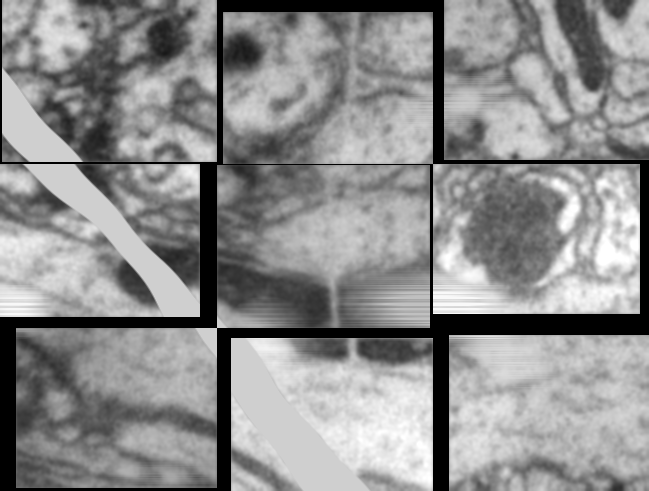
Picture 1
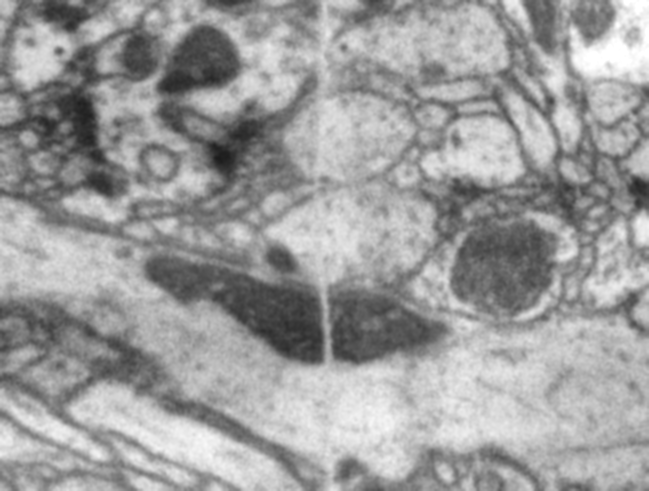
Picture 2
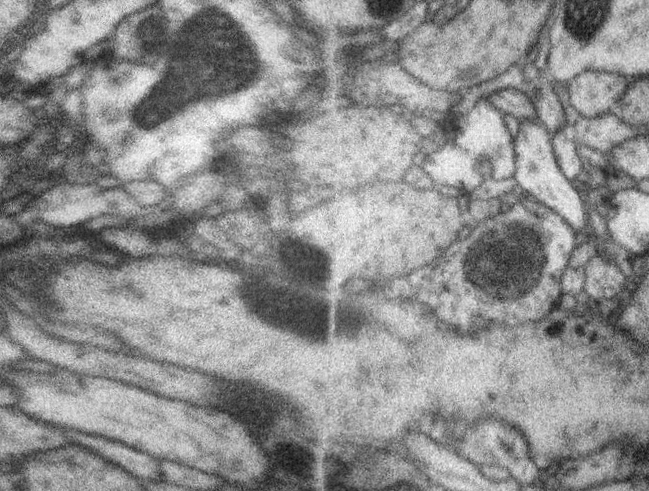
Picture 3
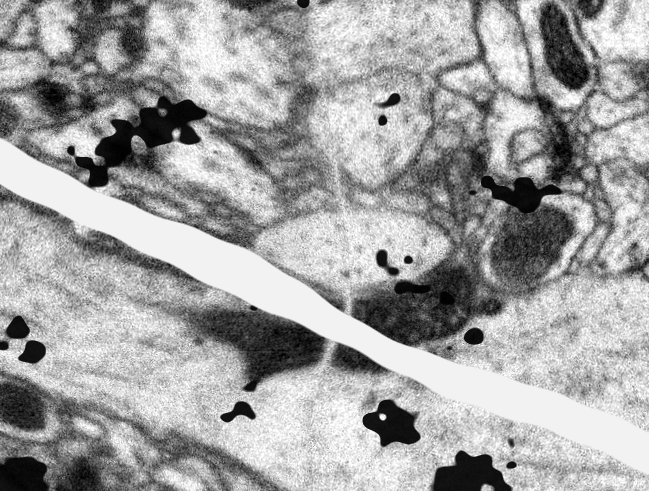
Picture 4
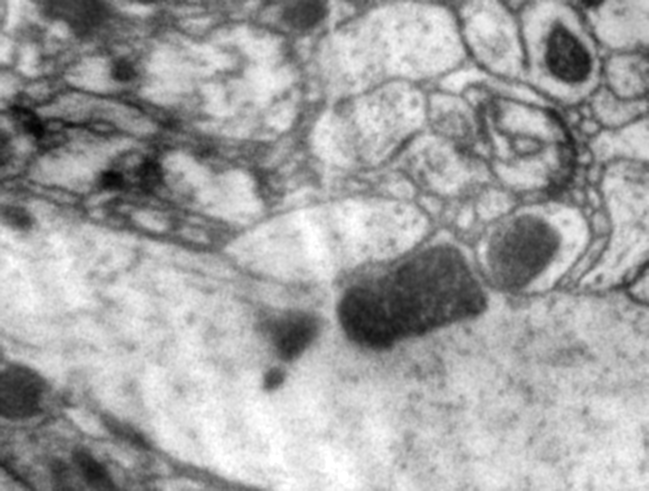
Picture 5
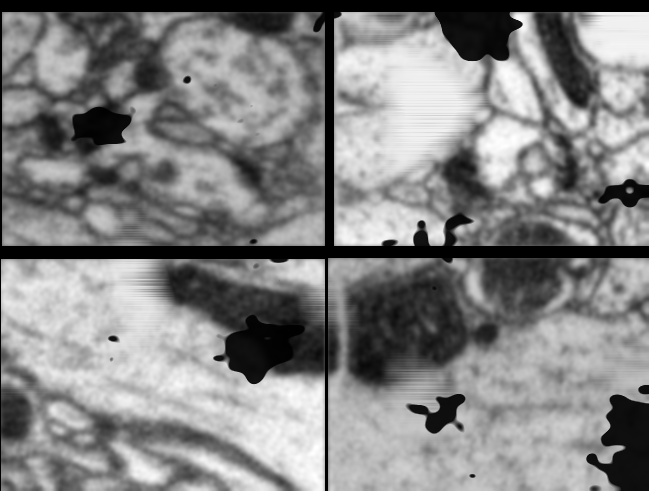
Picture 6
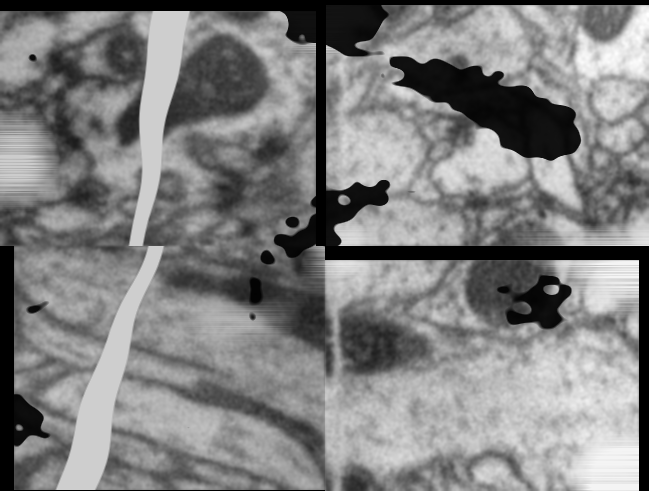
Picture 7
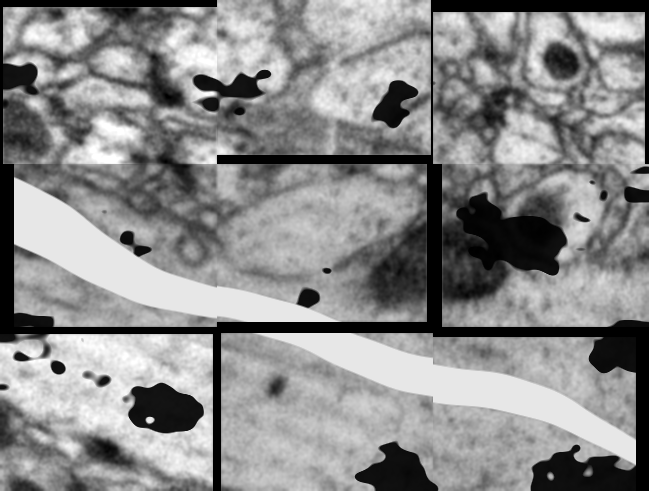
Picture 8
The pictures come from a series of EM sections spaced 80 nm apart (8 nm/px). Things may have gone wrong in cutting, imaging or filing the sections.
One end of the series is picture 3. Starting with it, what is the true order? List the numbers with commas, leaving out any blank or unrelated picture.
3, 7, 2, 1, 6, 4, 5, 8

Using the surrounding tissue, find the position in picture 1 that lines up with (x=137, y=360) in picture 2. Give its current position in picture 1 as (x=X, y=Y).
(x=122, y=368)

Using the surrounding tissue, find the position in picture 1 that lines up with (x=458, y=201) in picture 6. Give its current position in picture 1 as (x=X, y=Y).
(x=448, y=169)

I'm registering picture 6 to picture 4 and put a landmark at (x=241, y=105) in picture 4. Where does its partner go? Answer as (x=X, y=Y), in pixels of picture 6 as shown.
(x=250, y=124)

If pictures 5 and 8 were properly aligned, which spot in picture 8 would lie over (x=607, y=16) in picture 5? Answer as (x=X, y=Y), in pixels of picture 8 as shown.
(x=597, y=21)

